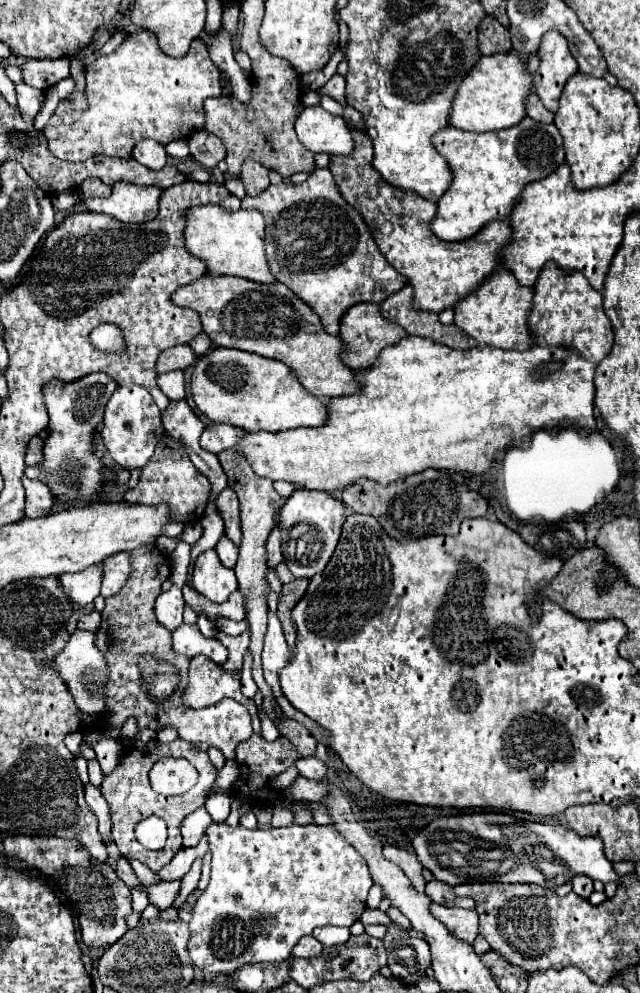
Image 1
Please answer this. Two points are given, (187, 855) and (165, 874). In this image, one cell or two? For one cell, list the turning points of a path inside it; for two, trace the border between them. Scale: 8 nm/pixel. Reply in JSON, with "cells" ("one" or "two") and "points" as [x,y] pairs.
{"cells":"one","points":[[168,868]]}

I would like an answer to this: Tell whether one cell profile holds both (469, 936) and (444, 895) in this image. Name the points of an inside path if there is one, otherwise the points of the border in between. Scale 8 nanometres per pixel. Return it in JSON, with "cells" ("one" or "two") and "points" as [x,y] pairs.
{"cells":"two","points":[[432,902],[447,907],[460,907],[467,909],[475,907]]}

